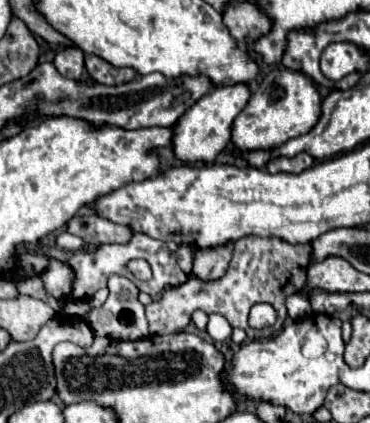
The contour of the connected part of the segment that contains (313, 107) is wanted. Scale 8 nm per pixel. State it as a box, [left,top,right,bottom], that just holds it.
[231,70,321,152]

